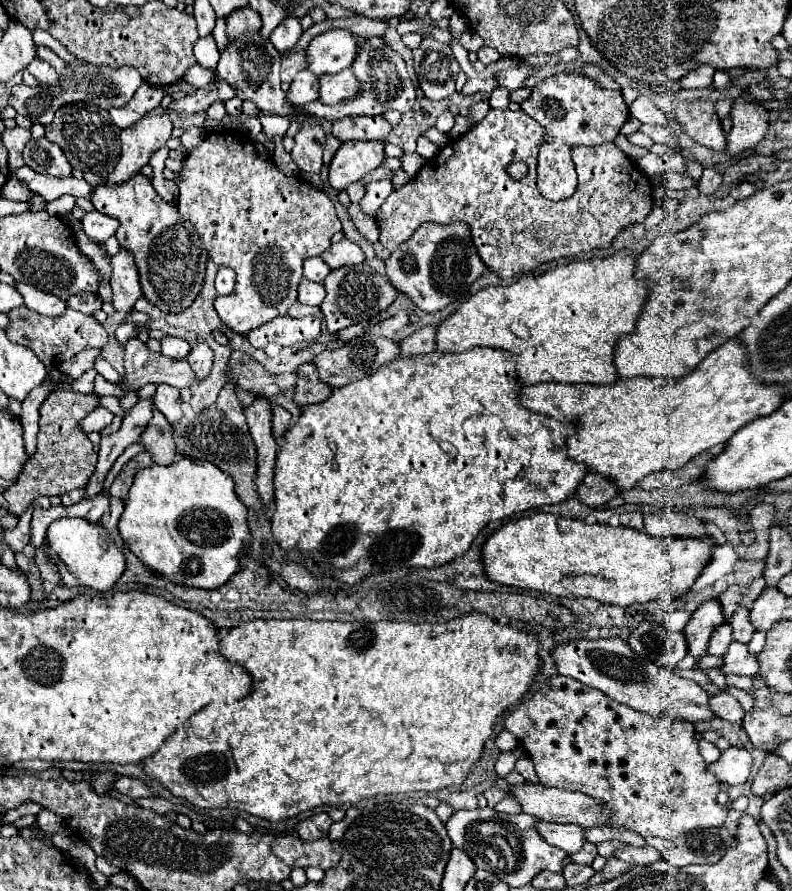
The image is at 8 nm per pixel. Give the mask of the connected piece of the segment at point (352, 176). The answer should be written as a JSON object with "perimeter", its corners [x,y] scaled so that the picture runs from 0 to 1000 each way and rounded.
{"perimeter":[[[436,158],[415,185],[415,205],[420,212],[438,212],[476,190],[486,178],[484,158]]]}

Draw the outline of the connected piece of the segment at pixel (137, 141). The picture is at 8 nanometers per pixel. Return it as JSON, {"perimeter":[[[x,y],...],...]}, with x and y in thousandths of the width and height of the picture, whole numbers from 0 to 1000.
{"perimeter":[[[226,122],[208,125],[198,131],[178,131],[165,143],[153,147],[153,176],[145,185],[145,190],[135,196],[133,208],[153,208],[163,203],[168,196],[176,194],[181,185],[188,183],[191,174],[208,165],[211,156],[216,154],[216,127],[223,129]]]}

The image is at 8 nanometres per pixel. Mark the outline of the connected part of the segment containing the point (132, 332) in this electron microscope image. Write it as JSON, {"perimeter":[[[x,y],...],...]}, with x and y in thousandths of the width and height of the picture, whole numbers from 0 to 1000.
{"perimeter":[[[155,363],[149,366],[144,375],[150,384],[158,384],[173,376],[173,366],[168,363]]]}

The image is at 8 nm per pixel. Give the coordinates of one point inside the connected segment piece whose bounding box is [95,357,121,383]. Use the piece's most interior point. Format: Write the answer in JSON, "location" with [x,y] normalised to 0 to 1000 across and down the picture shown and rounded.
{"location":[128,411]}

